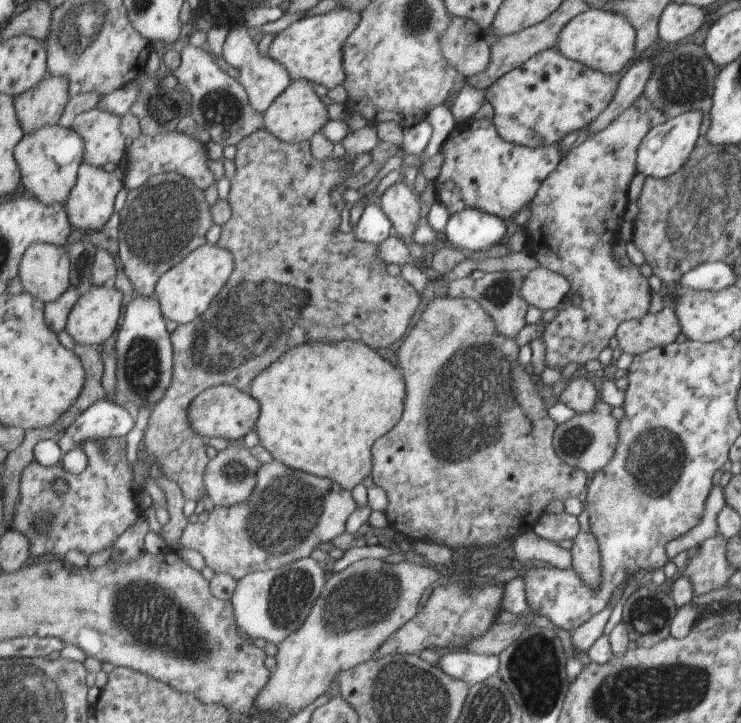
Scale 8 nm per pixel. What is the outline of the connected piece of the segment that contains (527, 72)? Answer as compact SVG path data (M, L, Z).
M552 47L498 78L486 89L486 102L492 105L492 123L500 138L526 148L544 148L558 144L574 131L582 133L610 104L621 79L622 72L604 74L592 70Z

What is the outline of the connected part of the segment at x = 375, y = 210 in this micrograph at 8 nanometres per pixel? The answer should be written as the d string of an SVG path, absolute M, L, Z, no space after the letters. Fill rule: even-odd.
M377 204L365 207L354 227L354 234L358 240L372 244L382 244L392 232L393 224L384 211Z

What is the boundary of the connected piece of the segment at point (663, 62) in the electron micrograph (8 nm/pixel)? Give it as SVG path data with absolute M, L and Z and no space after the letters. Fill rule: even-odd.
M658 40L647 54L638 57L652 59L654 63L651 78L641 96L646 96L654 104L654 108L664 112L669 119L685 112L700 110L706 123L709 120L714 81L719 67L708 58L704 47L693 42L684 40L684 43L677 43L672 49L666 49L668 47L668 44Z

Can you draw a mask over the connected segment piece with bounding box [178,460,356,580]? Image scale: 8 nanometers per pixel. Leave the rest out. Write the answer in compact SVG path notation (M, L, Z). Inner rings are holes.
M277 460L261 464L256 472L256 488L246 502L236 506L216 506L206 522L189 524L184 539L178 543L184 549L198 550L205 558L205 564L215 573L226 573L236 580L256 571L276 570L291 562L308 558L320 544L334 540L346 532L350 514L354 513L356 502L348 490L328 477L322 478L305 472L292 470Z

